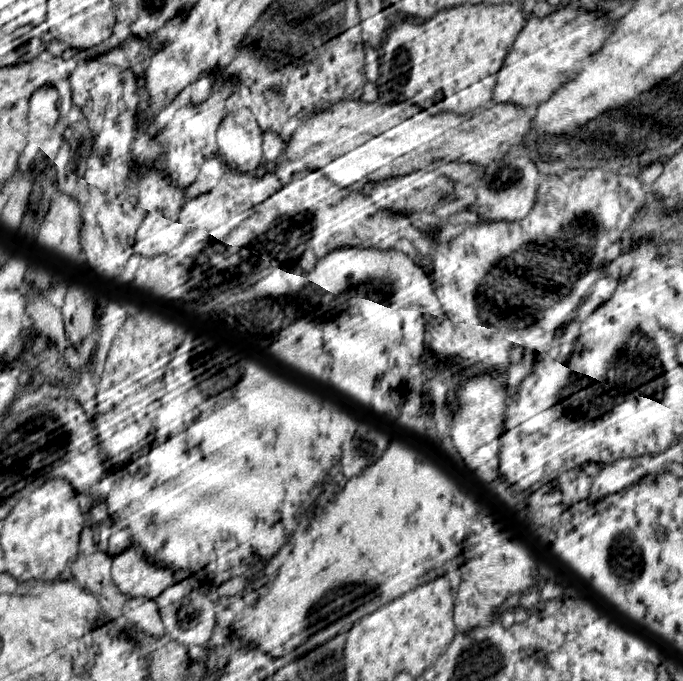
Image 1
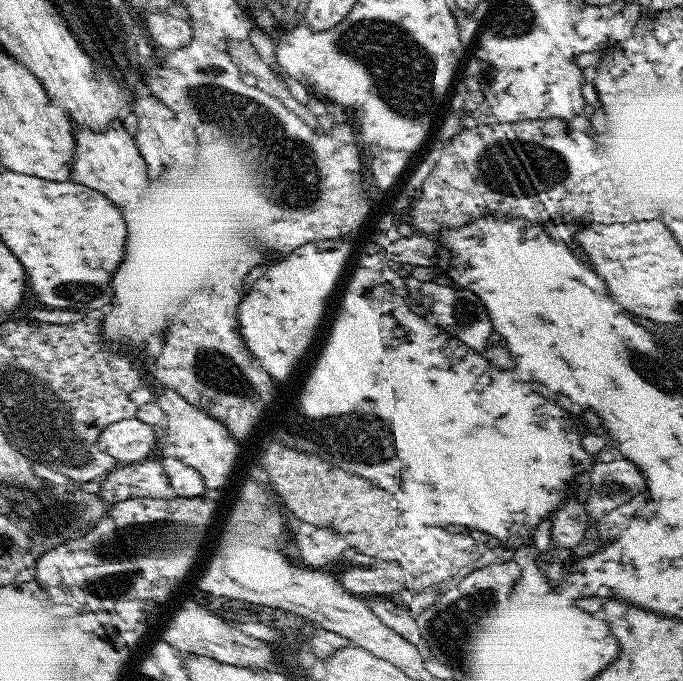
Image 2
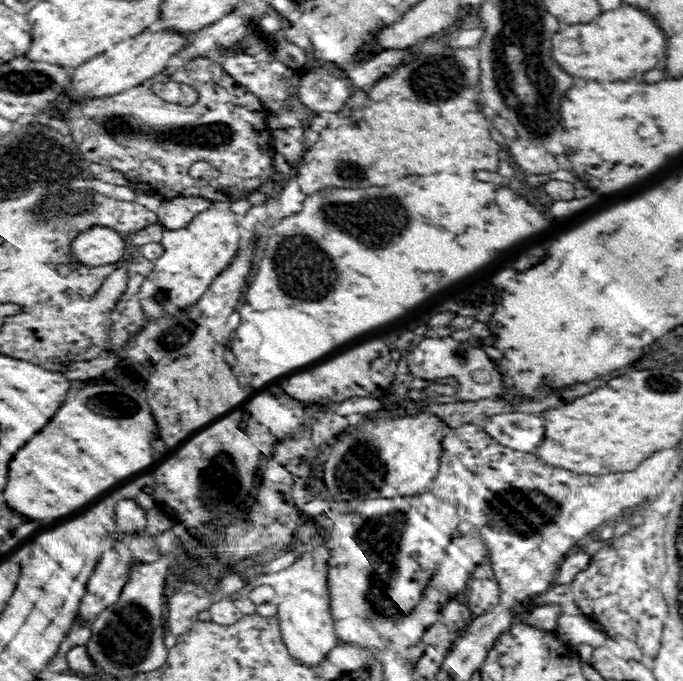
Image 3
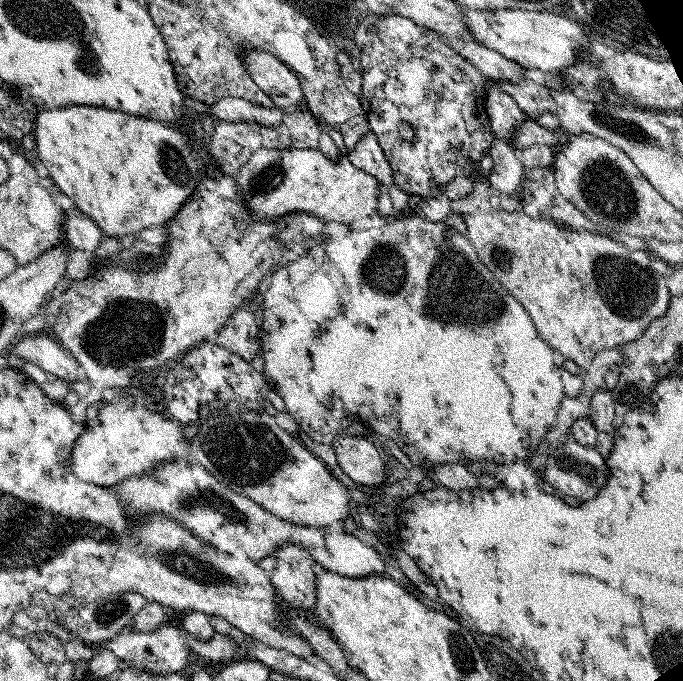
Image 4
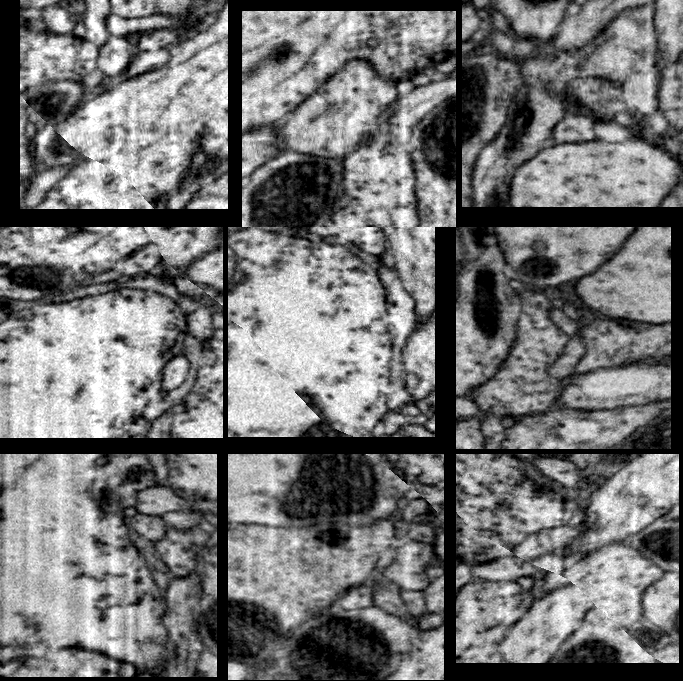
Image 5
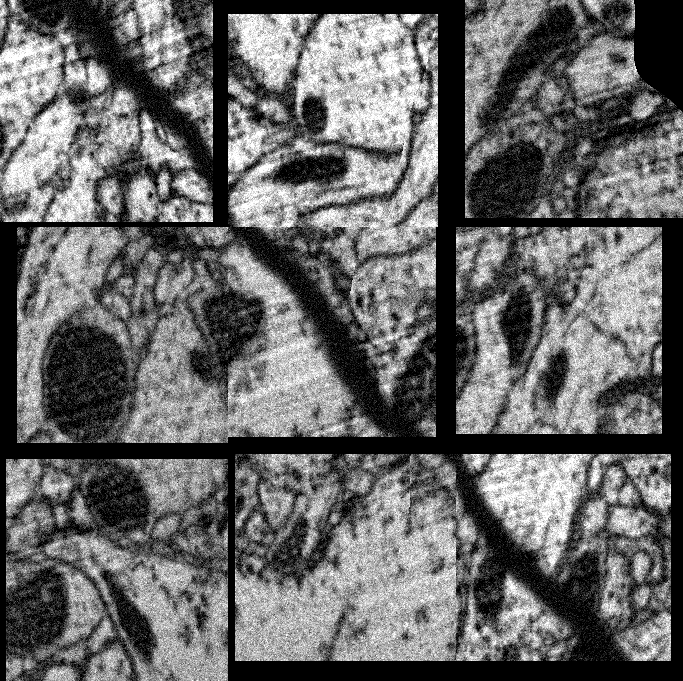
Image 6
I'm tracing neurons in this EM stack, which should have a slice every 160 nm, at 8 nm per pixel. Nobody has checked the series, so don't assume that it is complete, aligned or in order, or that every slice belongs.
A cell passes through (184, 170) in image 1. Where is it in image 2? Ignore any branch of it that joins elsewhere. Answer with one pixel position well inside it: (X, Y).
(146, 481)

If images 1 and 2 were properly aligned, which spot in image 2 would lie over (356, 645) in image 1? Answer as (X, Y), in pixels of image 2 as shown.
(663, 320)

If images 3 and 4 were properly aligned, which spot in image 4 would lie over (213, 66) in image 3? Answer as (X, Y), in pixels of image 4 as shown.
(503, 91)

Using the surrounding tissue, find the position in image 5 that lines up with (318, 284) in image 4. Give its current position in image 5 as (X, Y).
(365, 318)

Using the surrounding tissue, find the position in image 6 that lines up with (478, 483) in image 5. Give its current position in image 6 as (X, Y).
(144, 189)

